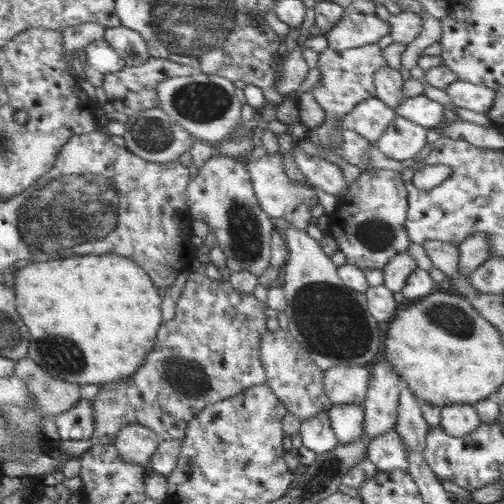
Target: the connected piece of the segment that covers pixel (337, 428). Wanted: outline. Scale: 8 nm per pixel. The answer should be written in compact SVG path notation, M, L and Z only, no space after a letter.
M334 404L329 410L331 424L341 445L362 440L365 411L358 404Z

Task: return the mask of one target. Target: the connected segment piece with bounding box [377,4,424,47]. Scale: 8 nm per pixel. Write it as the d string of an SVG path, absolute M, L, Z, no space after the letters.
M377 4L377 16L390 26L389 36L393 42L407 47L423 33L423 18L415 12L402 11L398 15L389 14L383 4Z

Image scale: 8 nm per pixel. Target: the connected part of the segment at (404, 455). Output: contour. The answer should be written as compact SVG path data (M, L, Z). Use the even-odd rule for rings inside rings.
M394 428L391 432L371 440L369 458L381 472L405 470L409 472L411 455L404 446L403 437Z

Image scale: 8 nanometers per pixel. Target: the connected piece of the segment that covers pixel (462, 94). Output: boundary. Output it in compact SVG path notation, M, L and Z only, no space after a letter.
M461 79L449 84L445 92L457 107L479 113L489 113L496 101L496 90Z

